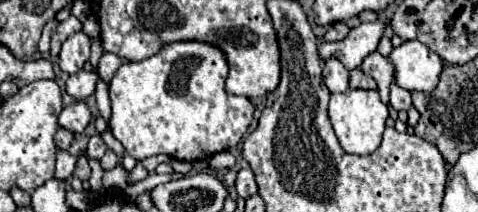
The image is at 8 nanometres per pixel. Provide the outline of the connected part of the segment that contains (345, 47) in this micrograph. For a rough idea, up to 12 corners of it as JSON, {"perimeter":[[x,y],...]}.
{"perimeter":[[384,19],[360,23],[336,43],[320,43],[322,61],[356,69],[374,53]]}

